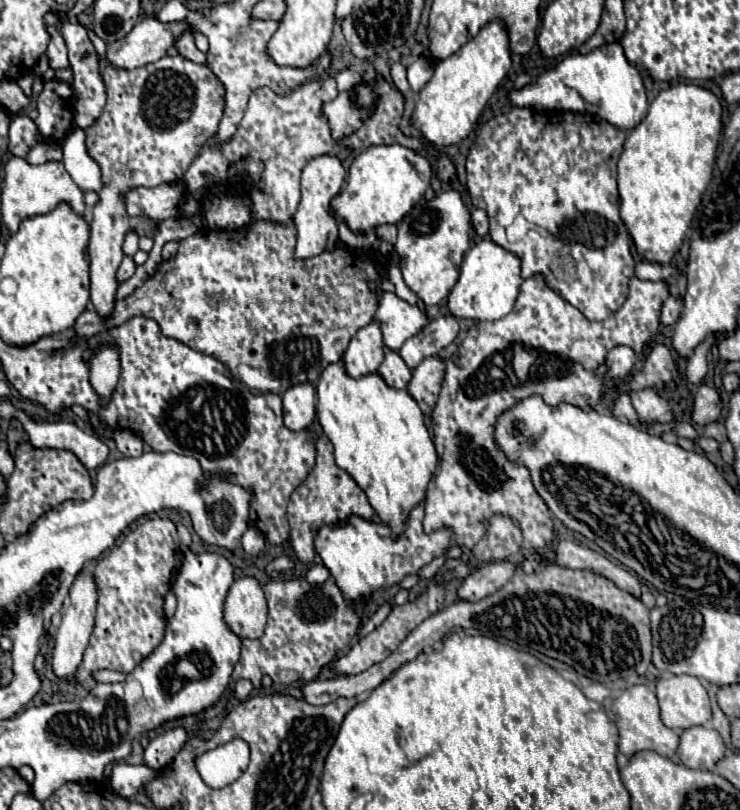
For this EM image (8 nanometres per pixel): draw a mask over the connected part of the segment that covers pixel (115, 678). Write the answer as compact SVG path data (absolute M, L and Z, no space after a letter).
M98 671L98 673L94 673L94 677L100 683L118 683L118 681L124 681L126 679L126 675L124 673L118 673L118 671Z

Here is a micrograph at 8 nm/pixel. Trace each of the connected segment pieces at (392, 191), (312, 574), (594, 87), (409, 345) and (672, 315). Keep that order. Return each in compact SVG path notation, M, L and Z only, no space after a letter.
M404 145L368 147L348 171L342 193L332 199L334 215L346 221L352 231L370 231L384 223L398 223L426 193L432 179L430 161Z
M314 563L314 565L310 565L310 569L308 569L308 573L306 573L306 579L310 581L310 583L322 583L322 581L326 581L330 577L330 571L324 567L324 563Z
M620 43L602 45L586 55L572 53L564 57L556 67L538 75L532 83L522 89L508 91L510 103L516 107L527 107L536 111L576 111L576 113L600 113L602 119L614 127L626 131L634 129L642 117L646 117L646 91L642 77L636 67L624 57Z
M440 315L432 319L420 333L410 337L398 353L410 369L416 369L422 363L422 359L438 355L444 347L448 347L456 339L458 329L460 327L454 317Z
M668 295L666 301L662 303L662 315L660 315L660 321L663 324L675 324L680 317L680 311L682 311L682 303L680 303L676 297Z

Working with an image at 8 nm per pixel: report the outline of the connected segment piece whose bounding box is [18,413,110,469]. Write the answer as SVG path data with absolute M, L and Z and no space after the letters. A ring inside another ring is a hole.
M18 413L18 419L22 421L24 429L30 435L30 443L34 447L52 447L52 449L68 449L76 453L76 457L86 465L88 469L98 469L108 459L108 445L100 441L94 433L82 431L74 423L58 421L58 423L36 423L24 413Z

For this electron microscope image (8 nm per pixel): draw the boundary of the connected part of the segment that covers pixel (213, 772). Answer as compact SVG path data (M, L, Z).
M234 739L200 755L196 759L196 767L208 787L222 789L234 783L246 771L248 757L250 757L248 743L242 739Z

